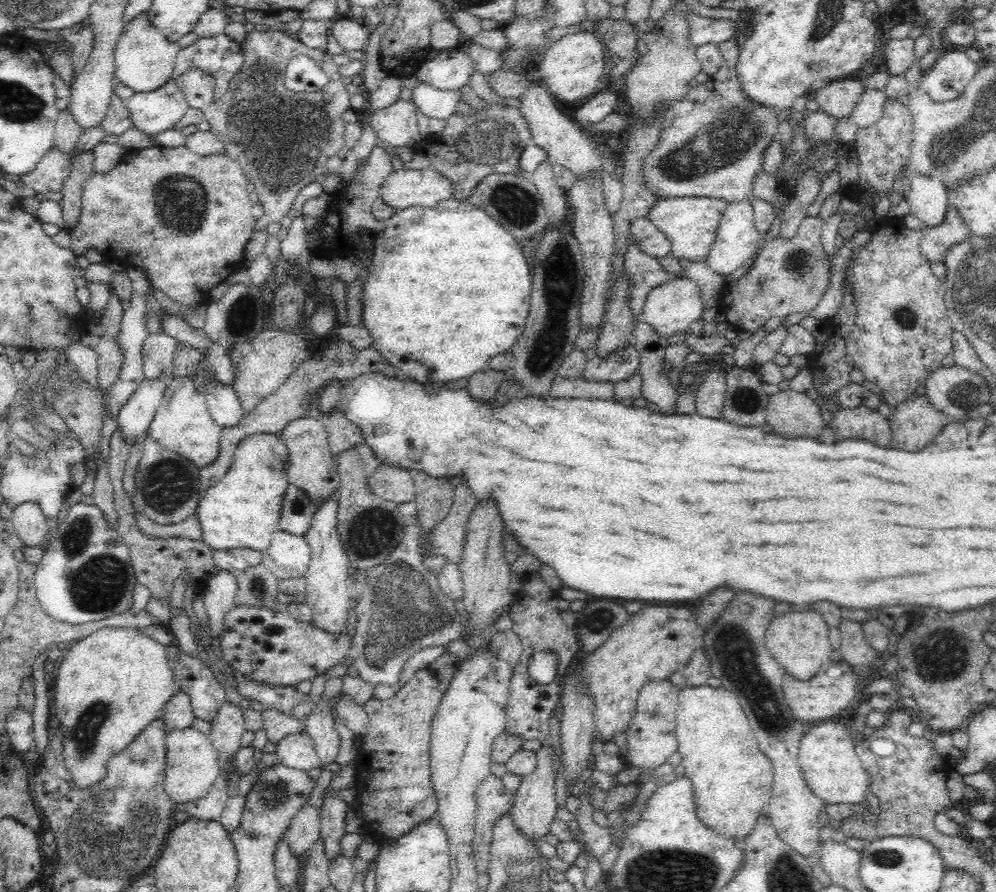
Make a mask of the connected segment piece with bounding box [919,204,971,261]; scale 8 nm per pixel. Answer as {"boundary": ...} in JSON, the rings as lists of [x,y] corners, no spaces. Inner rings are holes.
{"boundary":[[[948,204],[946,215],[936,226],[924,225],[920,252],[930,261],[941,261],[945,250],[970,236],[969,226],[958,215],[956,208]]]}

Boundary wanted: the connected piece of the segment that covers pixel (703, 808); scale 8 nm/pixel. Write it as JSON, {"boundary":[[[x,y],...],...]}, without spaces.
{"boundary":[[[708,684],[696,687],[682,686],[678,694],[676,736],[678,751],[682,757],[681,764],[684,766],[683,774],[688,775],[692,781],[698,819],[719,834],[740,843],[740,840],[746,838],[748,832],[754,828],[755,820],[768,802],[773,766],[762,751],[758,750],[755,734],[736,694],[726,688],[713,688]]]}

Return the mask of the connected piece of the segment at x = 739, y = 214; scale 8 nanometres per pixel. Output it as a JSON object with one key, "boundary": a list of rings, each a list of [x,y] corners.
{"boundary":[[[750,200],[730,203],[718,225],[715,241],[708,249],[703,261],[712,268],[716,274],[730,274],[730,272],[742,268],[746,262],[749,262],[754,257],[759,250],[758,240],[760,240],[761,237],[761,232],[755,225],[755,215]]]}

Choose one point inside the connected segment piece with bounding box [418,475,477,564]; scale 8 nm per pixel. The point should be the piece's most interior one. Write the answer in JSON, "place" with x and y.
{"place":[446,538]}

